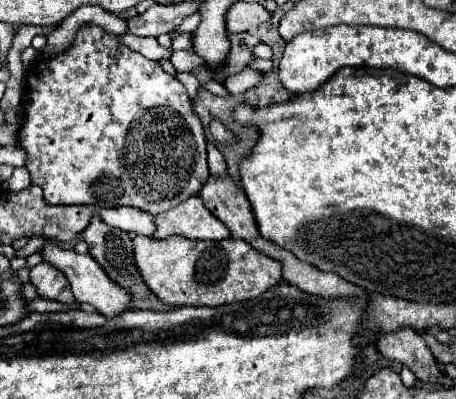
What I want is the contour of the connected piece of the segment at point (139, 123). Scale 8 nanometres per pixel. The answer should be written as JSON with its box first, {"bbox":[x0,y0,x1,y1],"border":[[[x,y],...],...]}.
{"bbox":[18,24,210,216],"border":[[[84,24],[78,28],[74,40],[70,42],[70,48],[64,52],[58,52],[50,58],[40,56],[28,70],[26,70],[26,86],[24,86],[24,100],[22,110],[26,112],[26,120],[22,122],[18,130],[18,144],[26,152],[26,170],[30,172],[32,184],[42,186],[44,198],[50,204],[92,204],[96,208],[110,208],[110,206],[134,206],[140,208],[152,216],[166,212],[174,206],[178,206],[182,200],[196,196],[206,178],[210,176],[208,164],[206,164],[206,136],[200,118],[194,114],[192,100],[188,96],[188,90],[170,74],[162,70],[158,62],[152,62],[144,58],[138,52],[132,52],[128,46],[120,44],[118,34],[110,34],[104,28],[96,24]]]}

